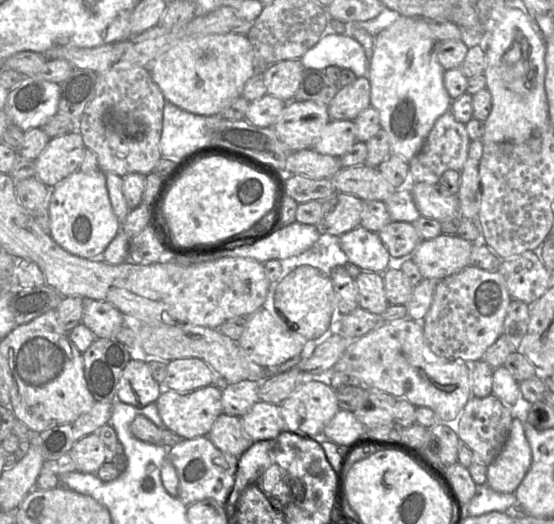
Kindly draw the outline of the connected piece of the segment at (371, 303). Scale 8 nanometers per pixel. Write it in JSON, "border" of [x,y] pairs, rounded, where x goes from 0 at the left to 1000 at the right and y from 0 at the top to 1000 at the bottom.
{"border":[[[653,517],[641,532],[646,548],[646,584],[688,603],[704,584],[686,521]]]}

